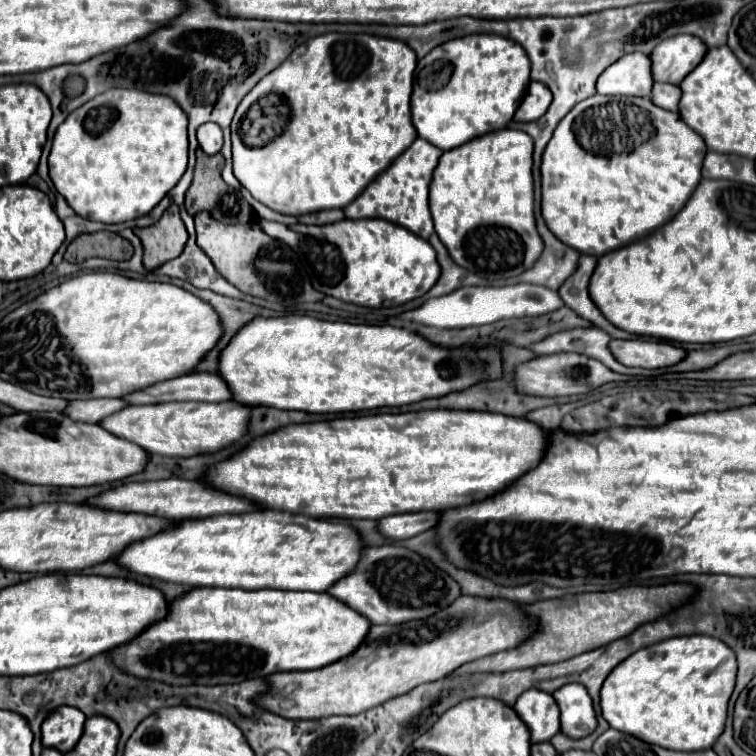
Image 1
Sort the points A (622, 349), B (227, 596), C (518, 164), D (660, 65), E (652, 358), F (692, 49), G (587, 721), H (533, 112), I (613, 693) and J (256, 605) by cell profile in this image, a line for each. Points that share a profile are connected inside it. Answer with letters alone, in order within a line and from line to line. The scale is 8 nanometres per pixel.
A E
B J
C
D F
G
H
I

